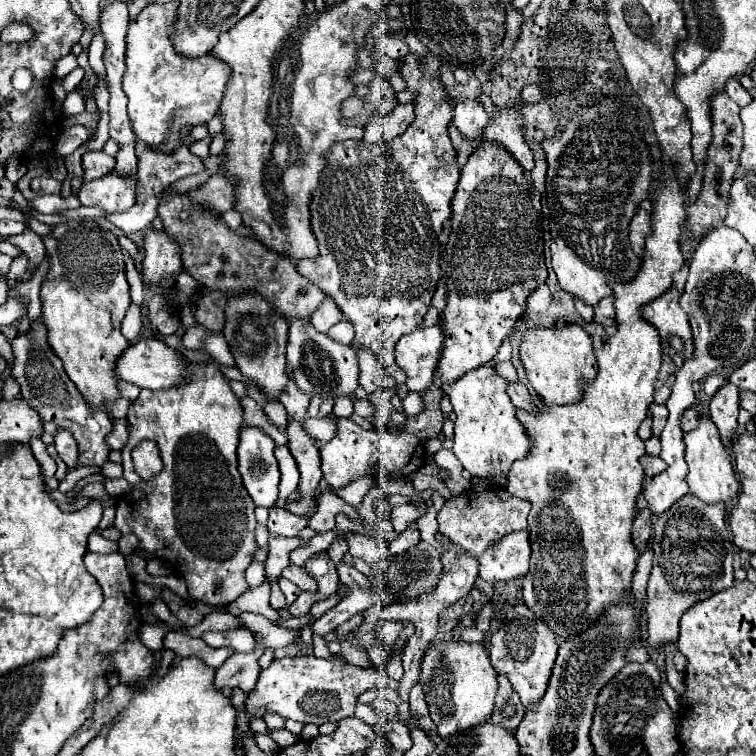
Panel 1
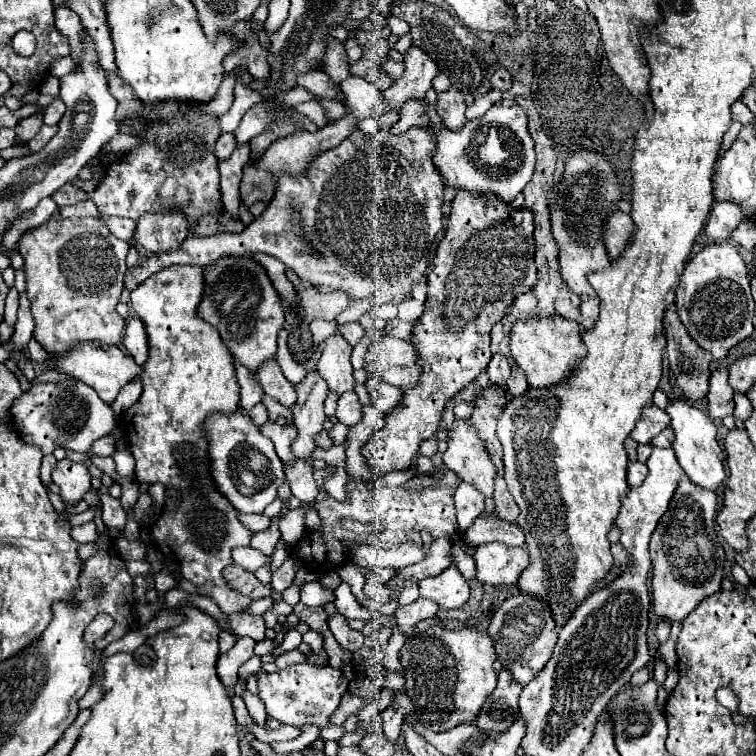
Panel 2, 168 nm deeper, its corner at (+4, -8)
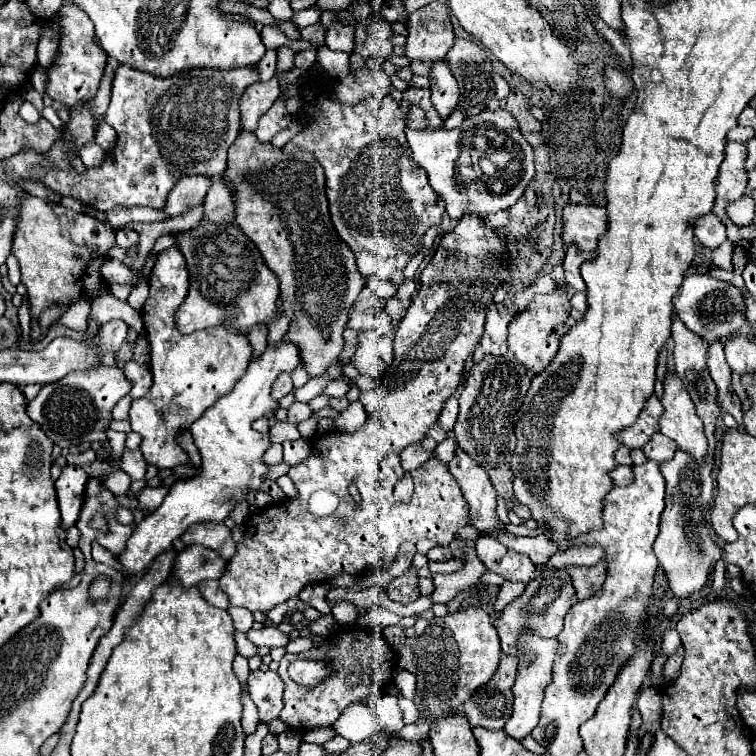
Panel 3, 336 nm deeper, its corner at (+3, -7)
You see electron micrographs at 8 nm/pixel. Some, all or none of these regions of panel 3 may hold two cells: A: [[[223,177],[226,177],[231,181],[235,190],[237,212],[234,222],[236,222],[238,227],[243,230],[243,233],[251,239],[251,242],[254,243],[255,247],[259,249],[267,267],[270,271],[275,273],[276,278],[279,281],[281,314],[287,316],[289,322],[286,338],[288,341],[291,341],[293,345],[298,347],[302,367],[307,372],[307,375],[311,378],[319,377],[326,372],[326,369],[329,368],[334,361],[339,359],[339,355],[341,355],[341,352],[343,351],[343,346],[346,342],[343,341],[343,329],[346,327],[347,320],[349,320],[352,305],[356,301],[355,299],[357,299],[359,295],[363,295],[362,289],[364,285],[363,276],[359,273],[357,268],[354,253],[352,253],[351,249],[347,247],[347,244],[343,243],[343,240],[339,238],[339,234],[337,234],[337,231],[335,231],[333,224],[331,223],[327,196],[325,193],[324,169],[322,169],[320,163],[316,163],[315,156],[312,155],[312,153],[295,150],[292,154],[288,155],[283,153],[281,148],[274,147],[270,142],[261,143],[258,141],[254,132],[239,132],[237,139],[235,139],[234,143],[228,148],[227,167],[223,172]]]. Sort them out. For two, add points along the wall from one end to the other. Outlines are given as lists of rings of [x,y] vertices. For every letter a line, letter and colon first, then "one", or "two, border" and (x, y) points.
A: one

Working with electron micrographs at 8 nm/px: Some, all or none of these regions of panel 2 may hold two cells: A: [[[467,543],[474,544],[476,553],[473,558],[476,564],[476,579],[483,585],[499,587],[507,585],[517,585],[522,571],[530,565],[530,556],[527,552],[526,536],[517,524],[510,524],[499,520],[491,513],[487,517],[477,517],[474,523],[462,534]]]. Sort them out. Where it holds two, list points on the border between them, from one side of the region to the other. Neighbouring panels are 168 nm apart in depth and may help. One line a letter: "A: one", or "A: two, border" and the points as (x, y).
A: two, border (476, 547), (480, 544), (497, 540), (510, 546), (524, 547), (526, 549)

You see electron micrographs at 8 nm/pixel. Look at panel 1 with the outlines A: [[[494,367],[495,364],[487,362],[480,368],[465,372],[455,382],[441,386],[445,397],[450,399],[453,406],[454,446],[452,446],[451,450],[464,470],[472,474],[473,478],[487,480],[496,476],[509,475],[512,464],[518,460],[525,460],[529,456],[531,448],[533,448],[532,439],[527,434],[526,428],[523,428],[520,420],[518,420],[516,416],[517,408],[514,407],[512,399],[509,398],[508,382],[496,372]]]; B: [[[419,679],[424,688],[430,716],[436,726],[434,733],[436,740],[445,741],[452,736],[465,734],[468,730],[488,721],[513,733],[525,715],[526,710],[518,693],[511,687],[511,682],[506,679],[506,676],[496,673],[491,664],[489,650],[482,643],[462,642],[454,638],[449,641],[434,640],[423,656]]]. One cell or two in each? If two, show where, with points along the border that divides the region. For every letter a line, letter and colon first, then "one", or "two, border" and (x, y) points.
A: one
B: two, border (498, 675), (496, 677), (497, 688), (493, 709), (489, 721)

